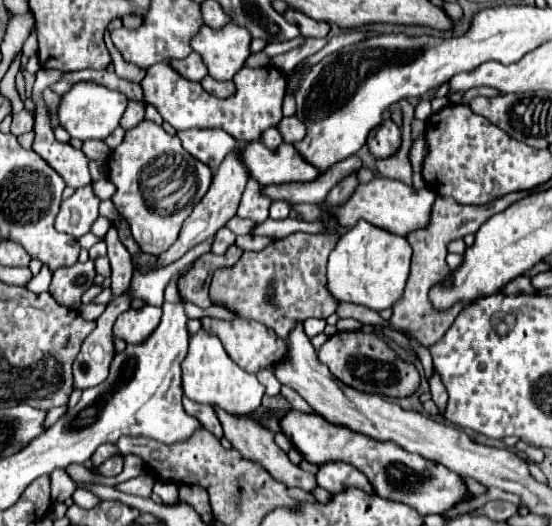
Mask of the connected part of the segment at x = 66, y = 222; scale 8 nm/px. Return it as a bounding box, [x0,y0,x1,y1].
[55,186,99,238]

